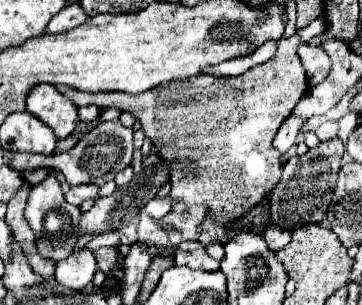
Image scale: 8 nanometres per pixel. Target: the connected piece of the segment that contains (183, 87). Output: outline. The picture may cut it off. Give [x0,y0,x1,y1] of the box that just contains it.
[56,34,308,226]

